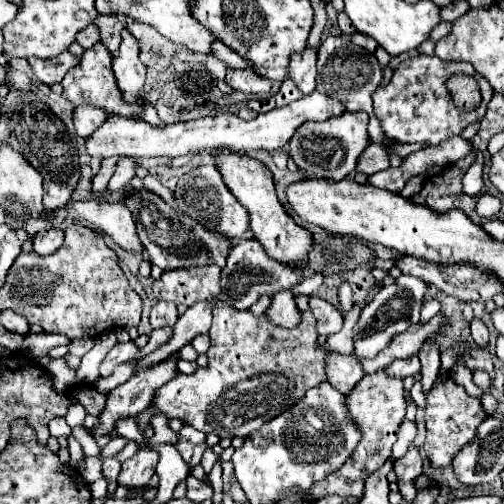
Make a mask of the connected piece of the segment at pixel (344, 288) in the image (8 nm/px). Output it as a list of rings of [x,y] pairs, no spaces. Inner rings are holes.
[[[342,282],[340,288],[338,288],[338,292],[340,292],[340,302],[342,302],[342,314],[346,314],[346,312],[352,308],[352,304],[354,304],[350,284],[348,284],[348,282]]]

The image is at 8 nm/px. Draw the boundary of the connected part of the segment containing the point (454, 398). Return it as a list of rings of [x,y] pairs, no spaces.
[[[444,378],[440,384],[436,384],[430,390],[430,394],[426,396],[426,442],[424,442],[424,450],[428,450],[430,462],[436,468],[448,466],[452,462],[452,456],[474,438],[476,428],[484,418],[488,418],[488,414],[484,412],[480,398],[472,398],[470,394],[466,394],[466,390],[462,386],[456,386],[450,378]]]

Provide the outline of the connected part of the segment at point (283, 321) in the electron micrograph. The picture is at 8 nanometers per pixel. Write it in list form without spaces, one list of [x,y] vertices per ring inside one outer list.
[[[280,290],[274,294],[268,316],[278,326],[296,326],[300,322],[300,312],[294,308],[294,294],[292,290]]]

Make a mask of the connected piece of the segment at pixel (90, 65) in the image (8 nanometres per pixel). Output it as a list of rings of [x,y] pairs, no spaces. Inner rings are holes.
[[[102,42],[84,50],[80,64],[74,66],[72,70],[68,70],[68,74],[62,80],[62,86],[64,86],[64,98],[72,106],[92,104],[92,106],[98,106],[98,108],[106,110],[108,114],[118,114],[118,116],[128,116],[128,118],[136,116],[134,106],[122,102],[122,94],[118,94],[118,86],[116,86],[114,72],[112,72],[112,54]]]

